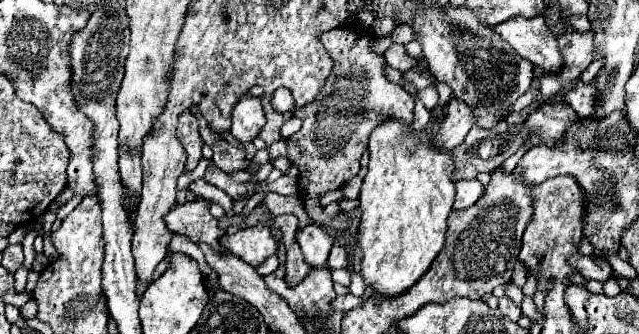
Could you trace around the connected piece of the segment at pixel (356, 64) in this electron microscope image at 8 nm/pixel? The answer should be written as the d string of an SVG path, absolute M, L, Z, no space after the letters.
M338 26L320 36L322 46L334 60L334 72L326 80L326 88L318 94L318 100L296 108L291 93L286 88L277 89L272 98L274 109L279 112L292 111L302 120L302 128L292 134L288 142L288 160L298 166L298 194L304 200L304 208L312 222L326 226L334 234L344 234L350 228L350 218L340 213L336 216L324 214L320 198L326 192L342 188L350 178L358 174L360 158L368 148L368 136L372 128L382 124L382 120L414 120L414 98L402 90L398 84L388 82L384 76L386 58L376 54L371 46L370 29L353 26Z

